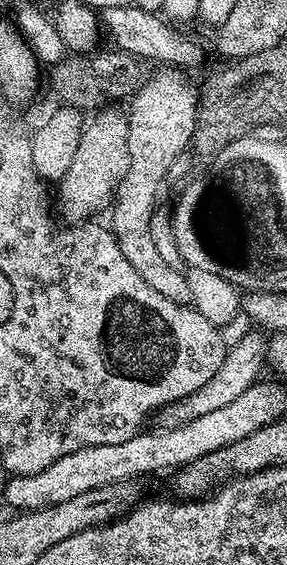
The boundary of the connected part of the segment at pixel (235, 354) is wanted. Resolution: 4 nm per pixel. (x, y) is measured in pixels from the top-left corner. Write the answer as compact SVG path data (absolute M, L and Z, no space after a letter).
M260 334L242 335L233 346L231 343L225 349L222 368L218 368L218 372L214 372L214 376L210 376L210 380L206 380L206 384L202 384L202 388L198 388L198 392L155 411L155 425L161 430L173 430L182 424L190 424L190 420L198 420L198 416L206 416L218 408L226 408L226 404L238 400L238 396L242 396L242 392L246 392L246 388L256 385L261 377L260 369L263 366L266 366L266 338Z

